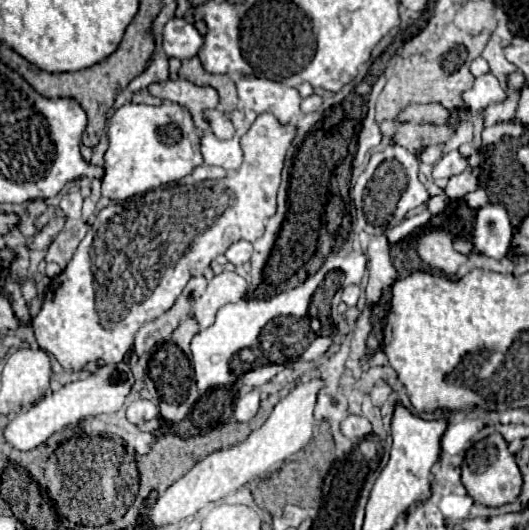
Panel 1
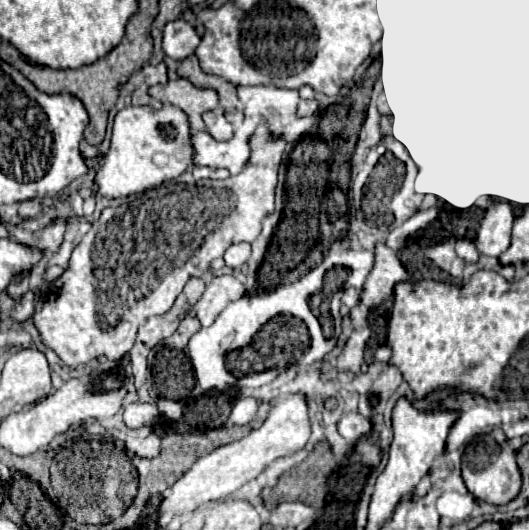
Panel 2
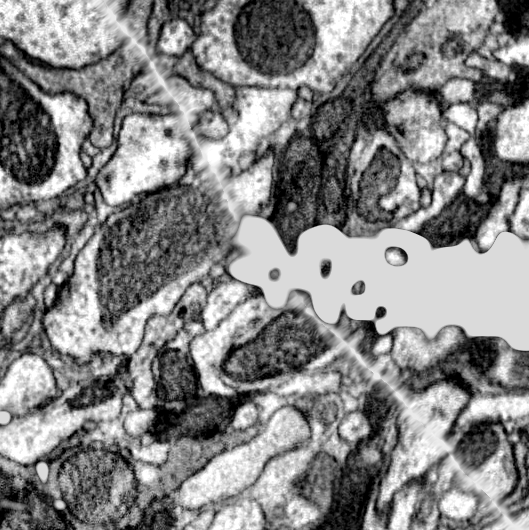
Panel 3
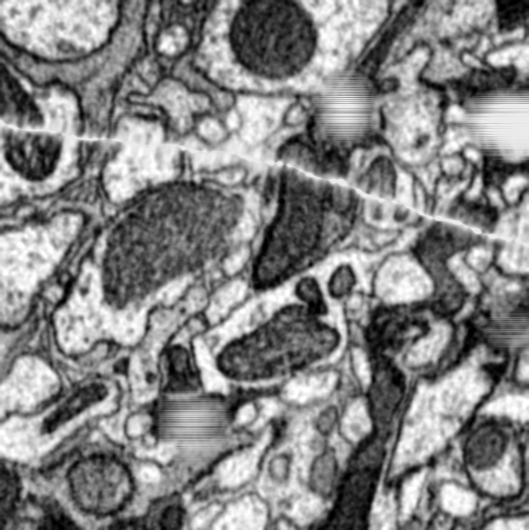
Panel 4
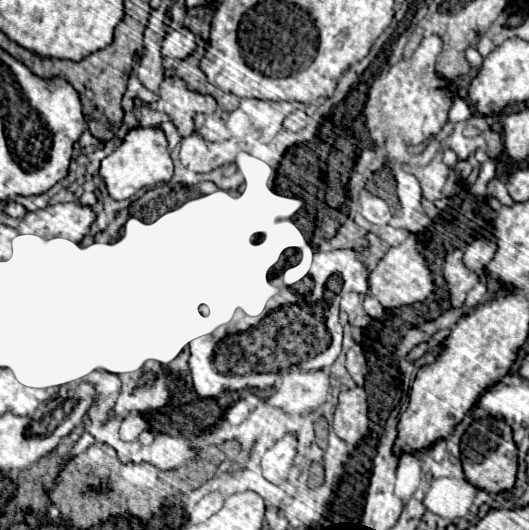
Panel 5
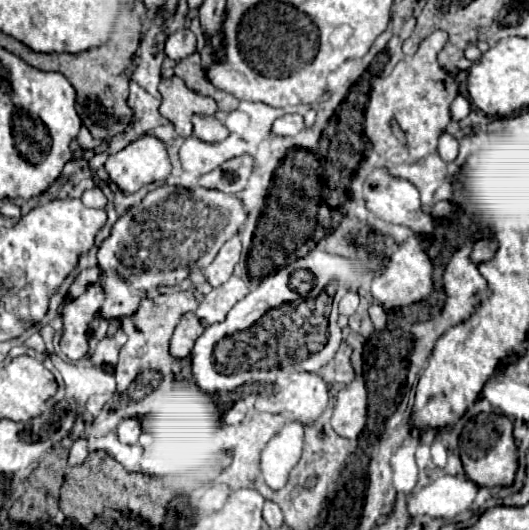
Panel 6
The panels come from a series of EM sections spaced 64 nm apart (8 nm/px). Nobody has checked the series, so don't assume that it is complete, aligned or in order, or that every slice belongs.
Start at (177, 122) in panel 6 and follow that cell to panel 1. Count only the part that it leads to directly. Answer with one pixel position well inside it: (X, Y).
(196, 100)

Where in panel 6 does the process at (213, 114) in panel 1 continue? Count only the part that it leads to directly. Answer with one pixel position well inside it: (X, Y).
(207, 128)

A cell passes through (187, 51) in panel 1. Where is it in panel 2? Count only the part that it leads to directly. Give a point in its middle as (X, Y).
(180, 40)

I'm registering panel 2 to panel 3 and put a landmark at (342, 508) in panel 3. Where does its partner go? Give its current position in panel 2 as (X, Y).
(339, 504)

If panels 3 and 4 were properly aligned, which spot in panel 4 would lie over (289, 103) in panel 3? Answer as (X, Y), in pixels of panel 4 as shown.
(287, 106)

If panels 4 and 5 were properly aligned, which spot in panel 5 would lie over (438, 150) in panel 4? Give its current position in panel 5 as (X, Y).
(443, 151)

